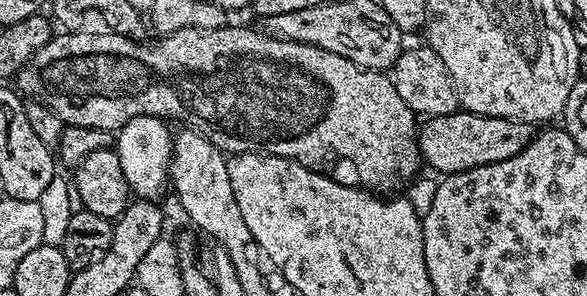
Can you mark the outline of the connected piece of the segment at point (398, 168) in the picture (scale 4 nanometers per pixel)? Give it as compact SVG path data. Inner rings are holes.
M225 26L222 28L183 28L177 32L172 32L168 36L160 36L157 44L140 44L139 39L130 36L120 36L116 32L105 30L102 34L94 34L94 39L87 44L91 52L121 52L124 56L133 56L142 66L142 70L153 81L170 86L174 94L178 97L178 102L174 102L174 117L184 119L187 127L196 129L202 133L214 147L220 149L225 154L264 154L269 156L281 156L287 160L296 160L302 166L323 169L323 164L328 164L332 159L345 160L350 167L356 171L356 176L361 185L372 190L380 190L383 184L392 184L399 176L417 175L416 167L421 167L422 157L420 145L418 143L418 116L402 100L398 90L393 84L393 77L380 70L369 70L360 68L354 62L334 54L330 50L322 50L318 46L310 46L302 42L293 40L281 40L278 36L270 36L263 30L255 32L252 28L232 28Z

